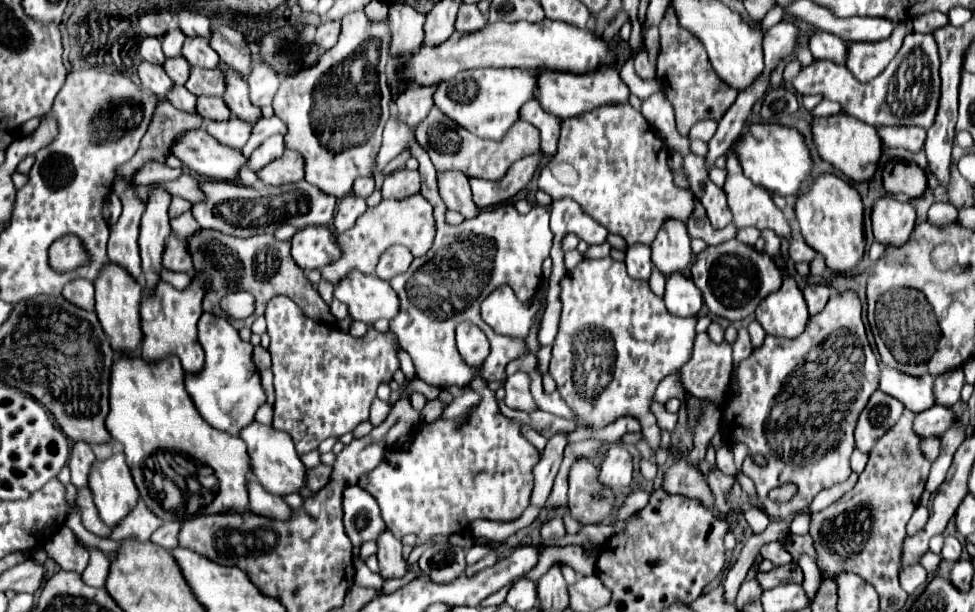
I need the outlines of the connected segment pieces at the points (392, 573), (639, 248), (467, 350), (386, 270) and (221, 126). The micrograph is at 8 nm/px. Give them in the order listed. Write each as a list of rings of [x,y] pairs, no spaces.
[[[386,530],[378,538],[378,562],[380,562],[380,574],[386,580],[402,578],[408,572],[408,564],[402,558],[402,542]]]
[[[634,244],[626,250],[626,266],[628,266],[628,274],[634,280],[646,280],[652,274],[652,258],[650,258],[650,248],[642,246],[642,244]]]
[[[462,322],[457,326],[456,345],[466,364],[484,364],[486,356],[490,354],[486,334],[470,322]]]
[[[392,246],[382,254],[378,268],[376,268],[376,276],[382,280],[392,280],[394,276],[406,272],[412,260],[414,260],[414,256],[406,248]]]
[[[232,116],[232,118],[226,120],[226,122],[212,122],[212,120],[210,120],[210,122],[204,124],[204,128],[206,128],[206,132],[210,132],[210,136],[214,136],[220,144],[226,144],[226,146],[238,148],[238,150],[248,142],[250,130],[252,130],[252,126],[250,126],[248,122],[244,122],[244,120],[236,118],[236,116]]]

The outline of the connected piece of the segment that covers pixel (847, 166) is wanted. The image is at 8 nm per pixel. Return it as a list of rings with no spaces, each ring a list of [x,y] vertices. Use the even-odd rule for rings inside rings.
[[[838,114],[830,118],[816,118],[812,126],[812,134],[814,134],[818,154],[824,160],[828,160],[834,168],[838,168],[842,174],[846,174],[850,180],[864,182],[876,174],[884,144],[876,128],[870,128],[870,124],[862,124],[860,120]]]

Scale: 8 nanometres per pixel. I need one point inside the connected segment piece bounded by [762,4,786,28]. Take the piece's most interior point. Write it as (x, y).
(777, 13)

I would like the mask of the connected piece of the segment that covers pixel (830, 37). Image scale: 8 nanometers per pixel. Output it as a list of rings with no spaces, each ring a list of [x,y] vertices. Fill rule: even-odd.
[[[818,30],[810,36],[808,40],[808,48],[812,52],[814,58],[824,58],[824,60],[834,60],[836,64],[844,64],[846,62],[846,44],[844,40],[840,40],[838,36]]]

